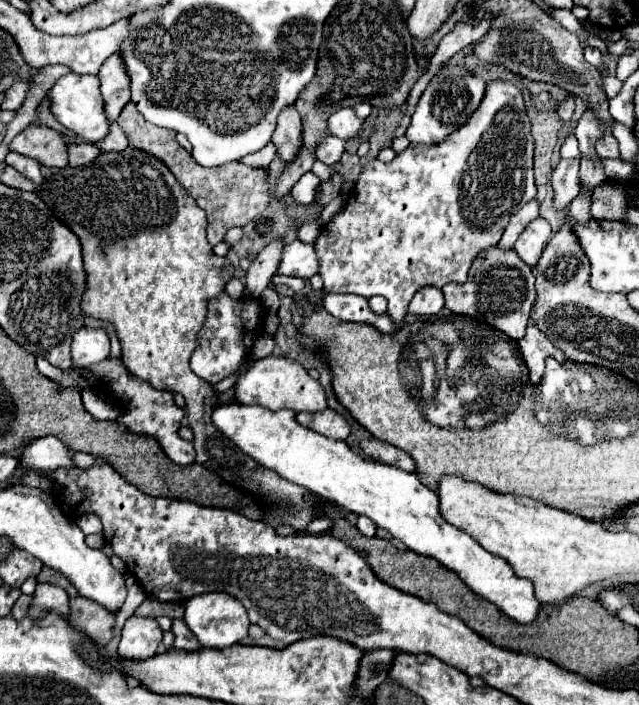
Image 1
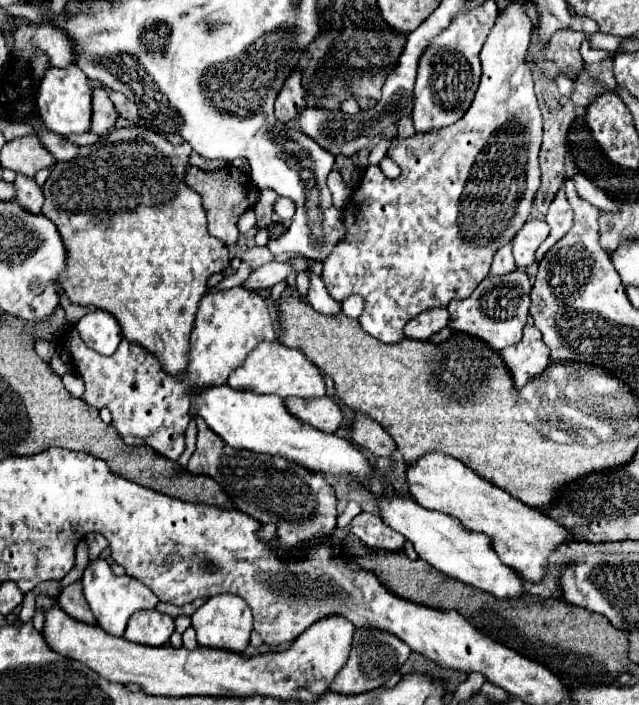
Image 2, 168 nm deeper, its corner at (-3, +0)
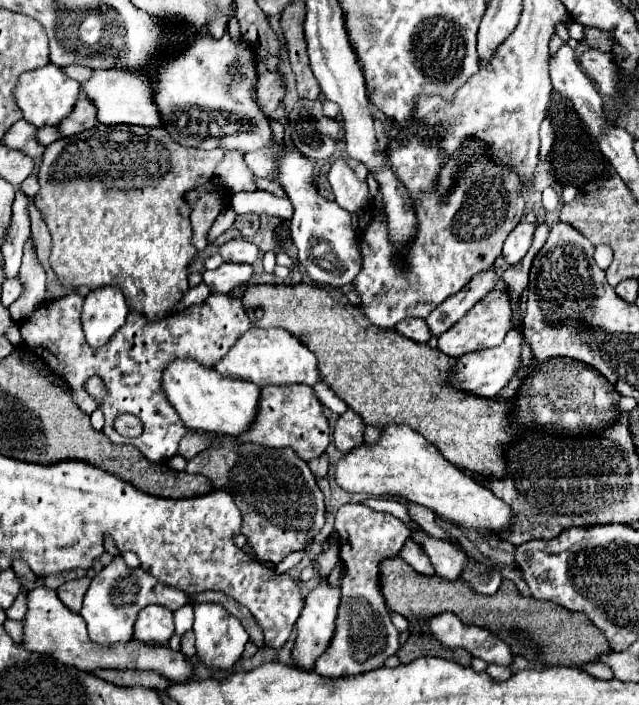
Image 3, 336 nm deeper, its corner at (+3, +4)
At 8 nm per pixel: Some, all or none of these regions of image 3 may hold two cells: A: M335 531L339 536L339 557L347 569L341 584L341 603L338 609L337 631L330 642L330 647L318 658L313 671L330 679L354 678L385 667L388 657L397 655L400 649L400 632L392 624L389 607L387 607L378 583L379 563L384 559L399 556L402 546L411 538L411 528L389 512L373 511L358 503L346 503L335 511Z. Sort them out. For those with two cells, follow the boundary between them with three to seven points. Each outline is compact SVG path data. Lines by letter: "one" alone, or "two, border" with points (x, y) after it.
A: one

